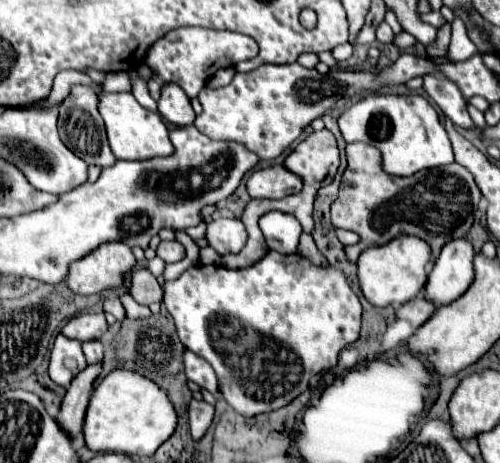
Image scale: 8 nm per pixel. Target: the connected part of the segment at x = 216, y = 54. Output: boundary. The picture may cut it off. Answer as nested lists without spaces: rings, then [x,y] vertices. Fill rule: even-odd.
[[[176,28],[170,30],[164,38],[160,38],[158,42],[154,42],[154,46],[150,46],[148,54],[146,54],[146,66],[152,72],[152,78],[148,80],[148,88],[152,98],[158,101],[160,98],[160,90],[164,84],[178,84],[188,98],[196,98],[198,92],[206,86],[206,80],[210,80],[220,68],[228,68],[234,66],[242,60],[250,60],[258,54],[258,44],[246,36],[246,34],[238,34],[238,32],[224,32],[224,30],[210,30],[210,28]]]

